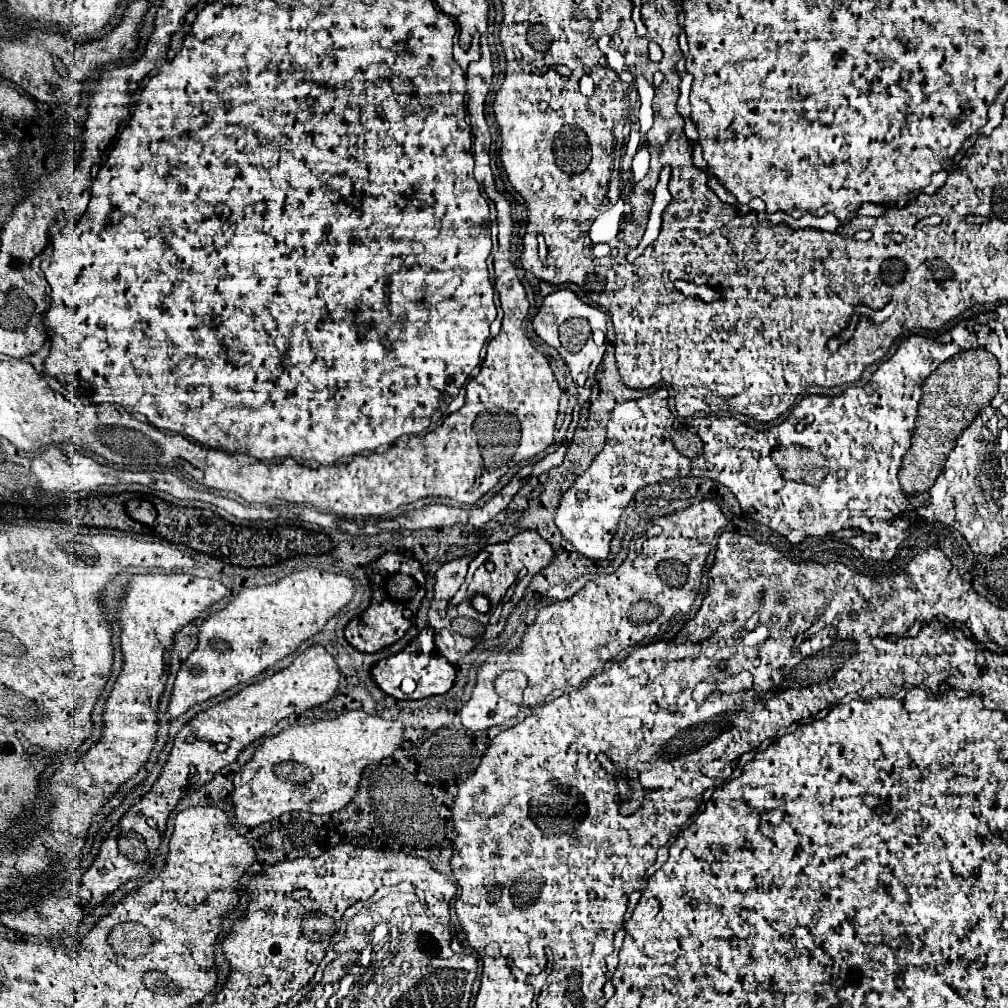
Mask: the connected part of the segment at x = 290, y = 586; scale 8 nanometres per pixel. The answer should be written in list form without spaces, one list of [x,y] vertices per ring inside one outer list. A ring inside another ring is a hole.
[[[320,569],[294,571],[278,583],[236,593],[222,611],[202,621],[198,645],[176,673],[168,713],[178,717],[188,711],[188,707],[216,697],[238,683],[246,683],[272,667],[278,659],[296,651],[302,641],[318,633],[334,613],[348,605],[352,595],[354,583],[350,577]]]

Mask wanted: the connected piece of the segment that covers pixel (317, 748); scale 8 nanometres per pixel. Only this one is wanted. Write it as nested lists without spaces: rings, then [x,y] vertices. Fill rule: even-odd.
[[[346,711],[334,719],[316,719],[310,725],[288,725],[274,737],[266,737],[254,751],[252,759],[244,765],[252,769],[252,779],[246,785],[236,785],[232,793],[234,819],[240,825],[256,827],[288,811],[310,811],[310,813],[334,813],[342,809],[356,793],[362,769],[390,757],[402,743],[402,723],[384,721],[380,717],[366,715],[364,711]]]

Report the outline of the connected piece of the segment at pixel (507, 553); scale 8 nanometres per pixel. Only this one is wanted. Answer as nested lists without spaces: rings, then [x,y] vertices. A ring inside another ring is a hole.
[[[520,531],[518,535],[514,535],[512,539],[508,541],[502,541],[502,543],[494,543],[494,545],[488,545],[484,547],[484,551],[488,553],[490,561],[492,561],[492,571],[486,569],[486,565],[480,565],[476,569],[476,575],[466,579],[466,591],[470,591],[470,595],[486,595],[490,601],[492,601],[492,609],[488,613],[478,613],[474,615],[474,619],[478,619],[478,623],[482,623],[482,627],[486,627],[486,631],[490,631],[490,637],[496,637],[498,631],[502,629],[502,621],[498,621],[494,627],[490,625],[490,617],[494,615],[494,609],[502,603],[504,599],[504,593],[516,583],[518,579],[518,573],[520,569],[528,569],[530,577],[536,575],[542,567],[546,567],[554,555],[554,549],[536,533],[536,531]]]

